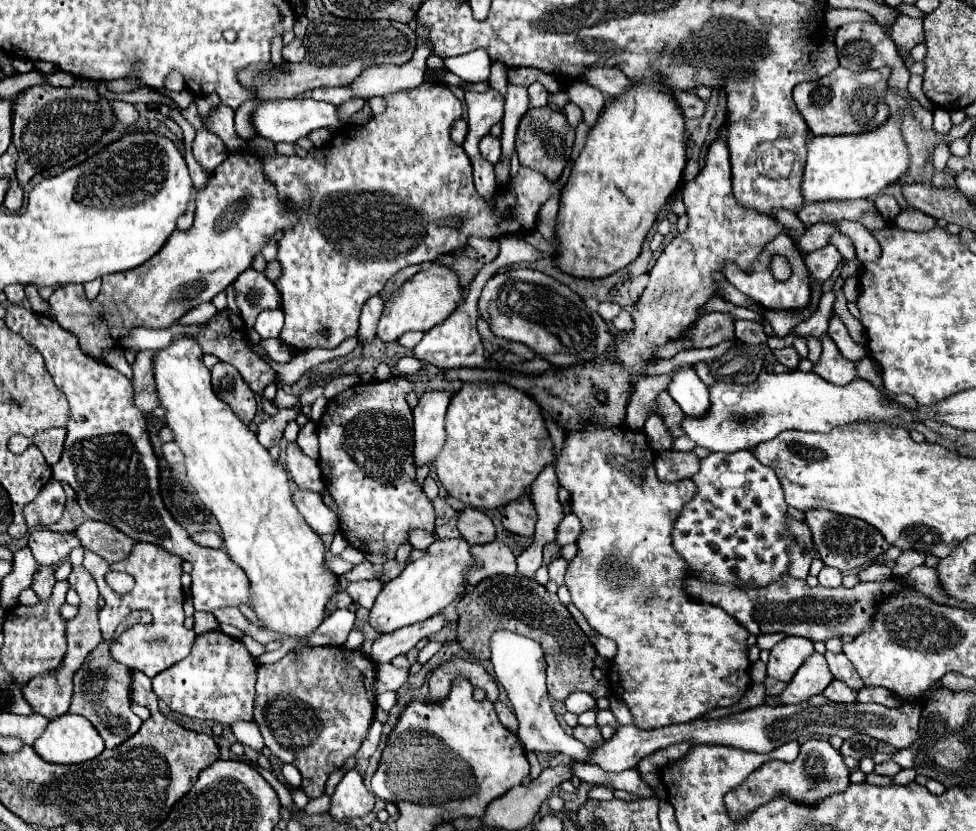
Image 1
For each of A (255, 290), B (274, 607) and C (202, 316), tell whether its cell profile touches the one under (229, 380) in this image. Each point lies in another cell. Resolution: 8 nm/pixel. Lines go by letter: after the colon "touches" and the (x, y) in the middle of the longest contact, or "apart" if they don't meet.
A: apart
B: touches (224, 401)
C: apart

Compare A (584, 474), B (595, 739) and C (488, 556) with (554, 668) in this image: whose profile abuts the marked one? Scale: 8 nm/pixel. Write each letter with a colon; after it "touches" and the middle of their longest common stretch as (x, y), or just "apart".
A: touches (608, 686)
B: apart
C: touches (490, 576)

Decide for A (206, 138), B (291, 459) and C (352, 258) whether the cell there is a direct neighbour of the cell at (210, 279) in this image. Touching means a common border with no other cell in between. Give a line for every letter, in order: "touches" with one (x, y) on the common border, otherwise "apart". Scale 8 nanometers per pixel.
A: touches (220, 164)
B: apart
C: touches (281, 197)

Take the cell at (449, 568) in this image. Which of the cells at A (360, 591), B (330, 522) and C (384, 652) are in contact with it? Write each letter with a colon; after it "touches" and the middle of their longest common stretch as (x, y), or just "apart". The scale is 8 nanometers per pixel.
A: touches (376, 597)
B: apart
C: touches (409, 625)

